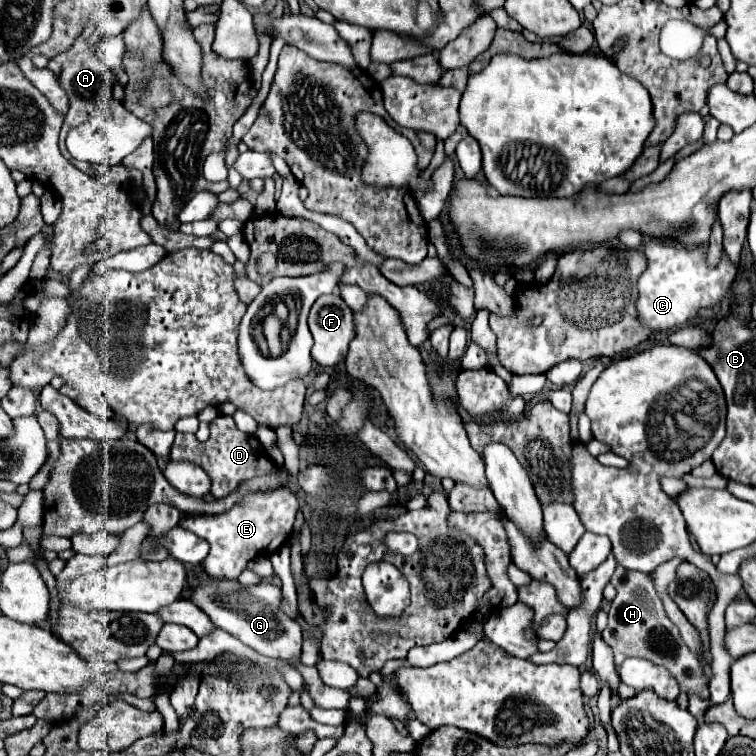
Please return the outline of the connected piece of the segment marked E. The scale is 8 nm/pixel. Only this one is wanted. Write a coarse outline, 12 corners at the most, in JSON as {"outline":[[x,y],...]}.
{"outline":[[248,493],[178,527],[208,541],[210,579],[238,579],[288,541],[298,499]]}

